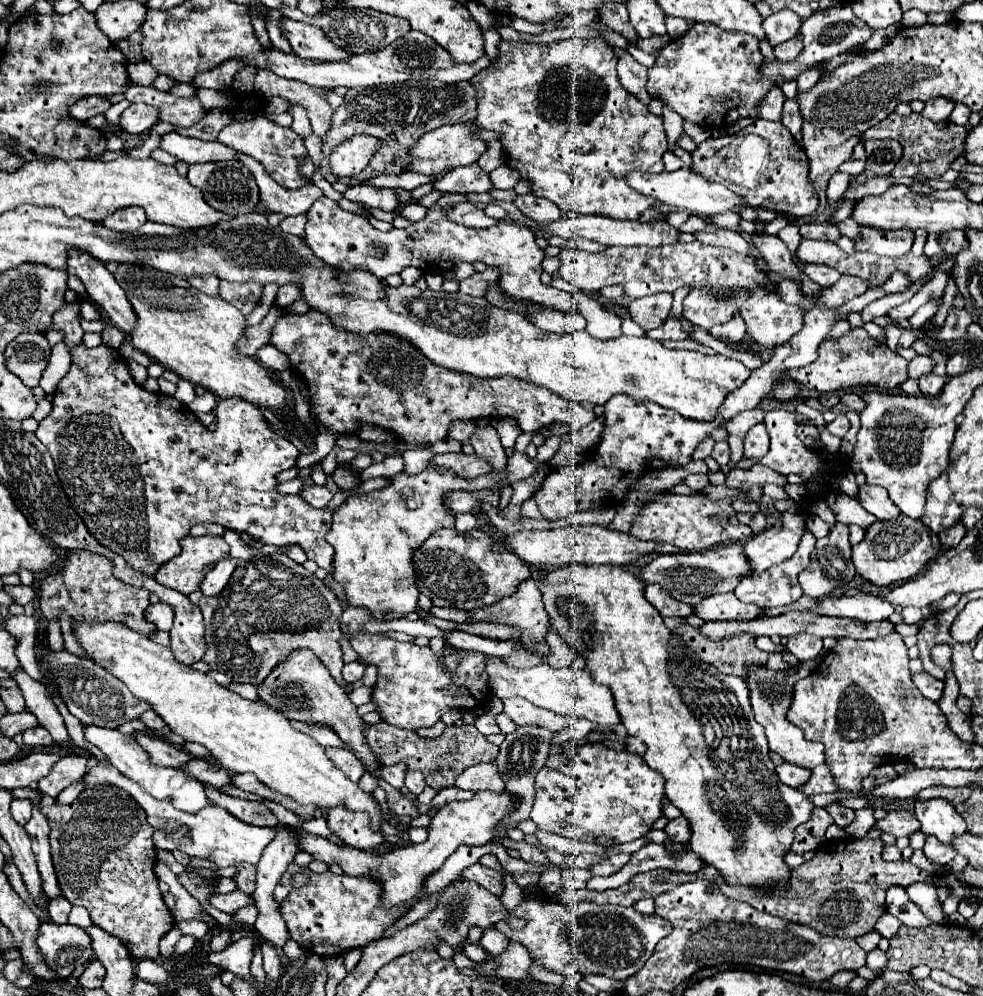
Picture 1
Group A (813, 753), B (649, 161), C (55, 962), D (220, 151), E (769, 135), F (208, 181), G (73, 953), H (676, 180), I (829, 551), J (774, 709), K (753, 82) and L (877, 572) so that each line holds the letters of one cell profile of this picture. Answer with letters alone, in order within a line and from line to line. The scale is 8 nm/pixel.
A J
B
C G
D
E
F
H
I
K
L

